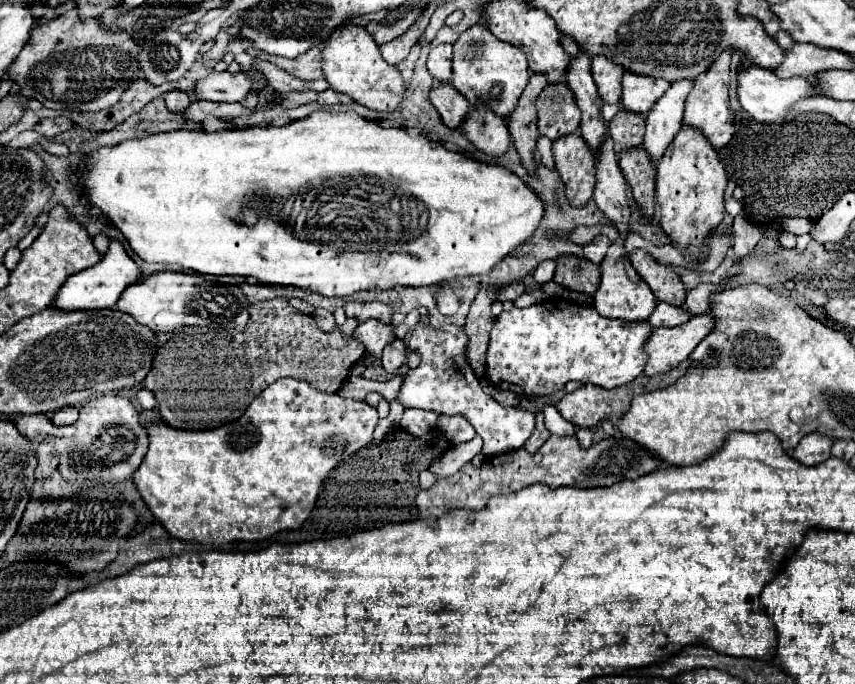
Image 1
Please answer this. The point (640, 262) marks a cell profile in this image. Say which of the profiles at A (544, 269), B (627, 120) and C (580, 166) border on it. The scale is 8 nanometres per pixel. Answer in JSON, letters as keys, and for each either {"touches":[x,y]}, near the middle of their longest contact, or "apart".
{"A":"apart","B":"apart","C":"apart"}

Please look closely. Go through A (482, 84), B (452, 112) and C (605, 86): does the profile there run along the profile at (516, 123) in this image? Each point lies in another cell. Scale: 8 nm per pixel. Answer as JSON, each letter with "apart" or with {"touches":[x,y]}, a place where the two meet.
{"A":{"touches":[520,96]},"B":"apart","C":"apart"}

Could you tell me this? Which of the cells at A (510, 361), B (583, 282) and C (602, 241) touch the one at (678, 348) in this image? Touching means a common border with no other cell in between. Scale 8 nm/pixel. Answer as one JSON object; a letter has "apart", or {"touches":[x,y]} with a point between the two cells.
{"A":{"touches":[647,351]},"B":"apart","C":"apart"}

